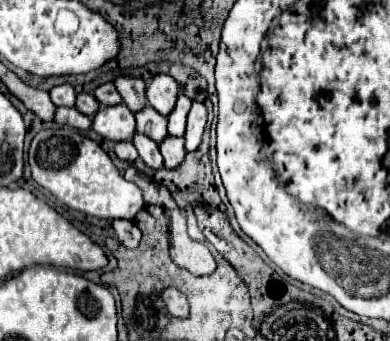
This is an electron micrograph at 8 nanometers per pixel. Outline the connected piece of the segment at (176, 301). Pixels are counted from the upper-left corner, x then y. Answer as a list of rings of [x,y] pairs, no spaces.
[[[163,291],[161,293],[161,299],[165,301],[167,305],[167,311],[175,317],[187,317],[189,315],[189,303],[185,299],[185,295],[181,295],[179,291]]]

